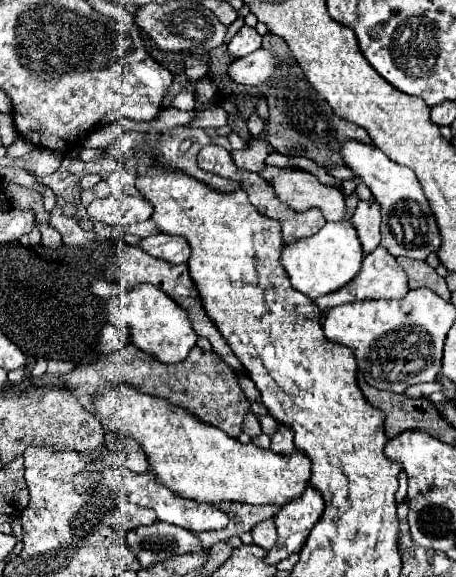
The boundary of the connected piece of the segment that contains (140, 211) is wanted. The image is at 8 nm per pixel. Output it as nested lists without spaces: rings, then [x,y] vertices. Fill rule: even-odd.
[[[110,195],[106,199],[96,199],[86,209],[92,219],[108,225],[130,225],[152,217],[152,205],[142,197],[130,195]]]

